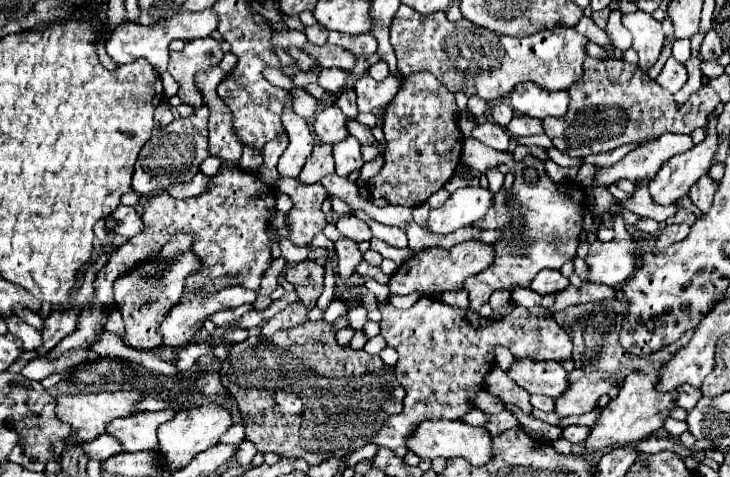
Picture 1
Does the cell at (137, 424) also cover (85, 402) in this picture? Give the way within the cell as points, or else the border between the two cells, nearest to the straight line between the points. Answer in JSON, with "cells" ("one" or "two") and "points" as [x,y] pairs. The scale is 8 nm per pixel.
{"cells":"two","points":[[107,433],[108,423],[111,423],[114,419],[129,417],[132,415],[137,415],[139,413]]}

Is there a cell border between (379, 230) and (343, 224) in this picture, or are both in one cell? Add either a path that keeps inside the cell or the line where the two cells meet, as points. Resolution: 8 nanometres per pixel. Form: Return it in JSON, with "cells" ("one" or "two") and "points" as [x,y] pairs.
{"cells":"two","points":[[353,214],[358,219],[363,220],[363,222],[367,222],[368,227],[371,229],[371,232],[373,233],[373,236]]}

